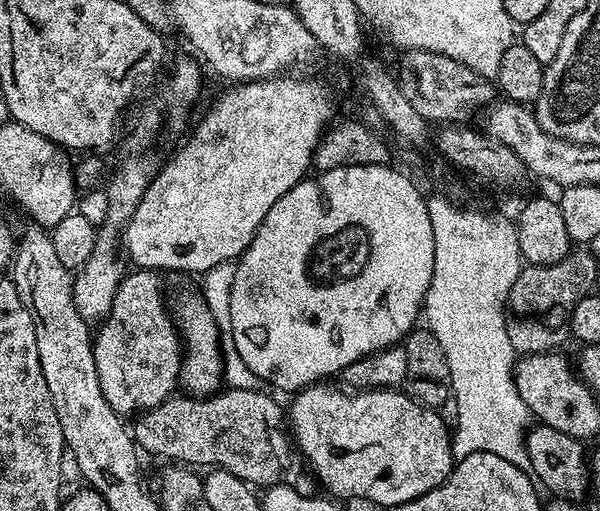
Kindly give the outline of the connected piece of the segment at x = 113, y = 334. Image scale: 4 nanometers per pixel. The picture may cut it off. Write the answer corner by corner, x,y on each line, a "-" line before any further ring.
133,270
130,276
129,273
122,275
111,310
100,321
98,328
101,329
98,332
96,329
93,336
95,370
99,370
99,390
103,390
107,406
111,406
111,410
115,410
123,418
140,414
168,400
174,395
181,374
183,341
171,315
170,305
169,308
165,305
165,292
161,289
161,280
157,276
160,275
153,270

